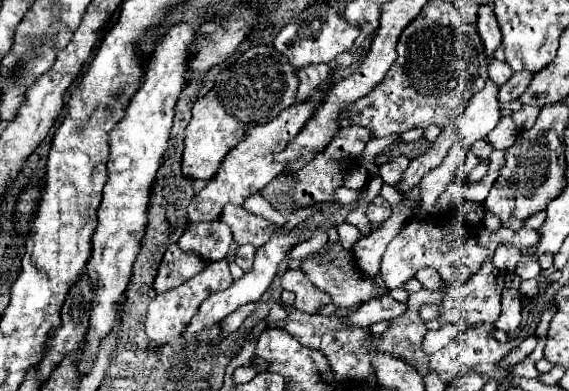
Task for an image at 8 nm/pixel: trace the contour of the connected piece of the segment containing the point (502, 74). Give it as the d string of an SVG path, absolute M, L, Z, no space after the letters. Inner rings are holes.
M493 61L489 63L489 77L493 77L493 81L497 81L497 85L503 85L509 77L511 77L511 69L507 63L501 63L501 61Z

